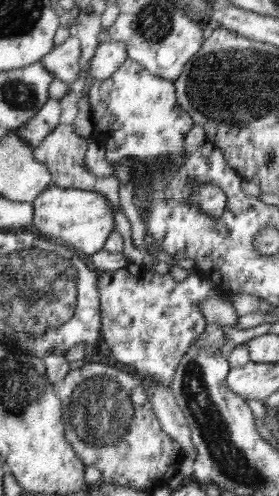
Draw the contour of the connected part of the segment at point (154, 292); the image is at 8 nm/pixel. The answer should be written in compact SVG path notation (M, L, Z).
M131 263L124 269L113 272L98 271L96 289L99 292L99 312L101 312L100 337L109 345L115 359L136 367L139 372L153 377L153 381L161 383L163 387L171 388L171 381L175 377L181 358L197 337L201 337L207 329L207 320L198 305L205 298L216 295L209 279L195 272L189 274L185 280L177 282L170 273L159 274L147 271L145 265L138 267Z

